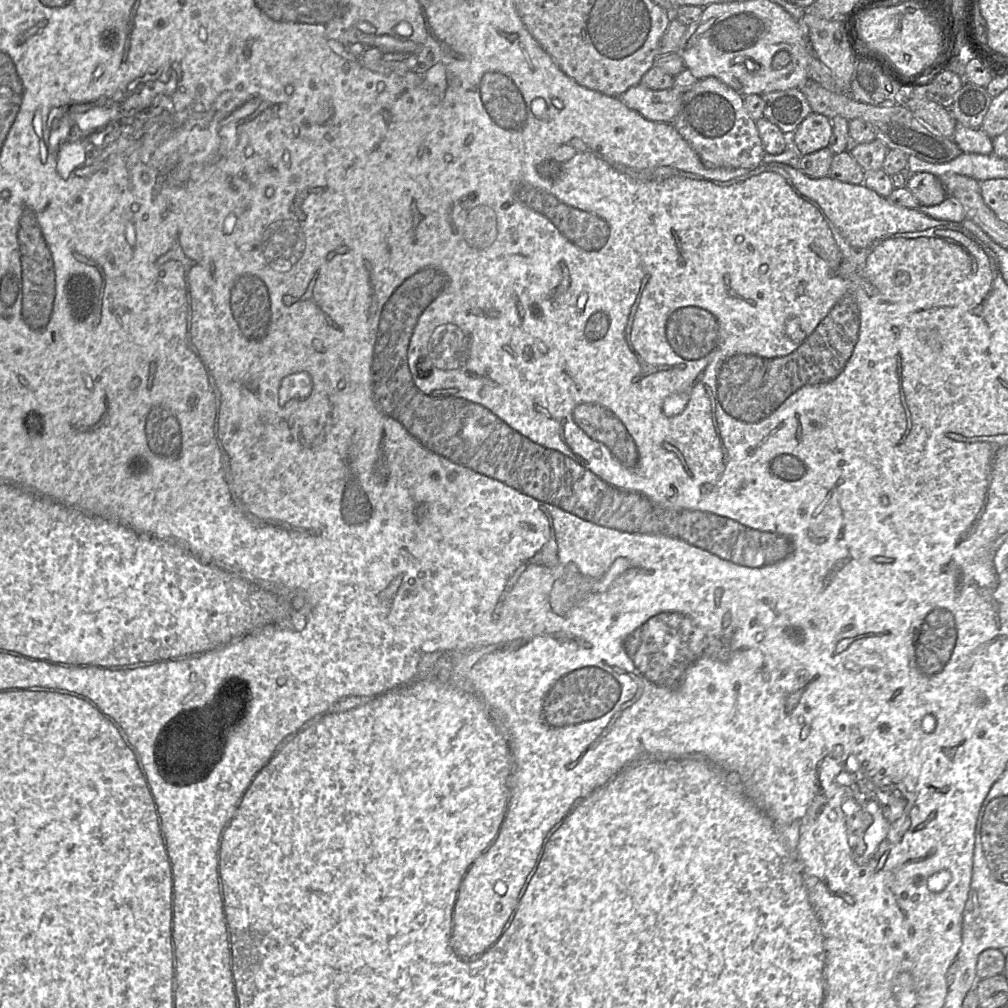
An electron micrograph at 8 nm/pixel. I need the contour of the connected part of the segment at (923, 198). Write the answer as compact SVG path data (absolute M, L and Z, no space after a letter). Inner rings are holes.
M928 172L910 174L906 187L919 201L920 205L924 206L938 205L948 197L940 179Z

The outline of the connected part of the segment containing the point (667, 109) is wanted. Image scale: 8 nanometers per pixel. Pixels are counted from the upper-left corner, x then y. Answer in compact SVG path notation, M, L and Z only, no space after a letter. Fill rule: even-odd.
M640 83L618 98L644 118L664 123L670 123L676 118L682 104L682 93L678 89L653 90Z

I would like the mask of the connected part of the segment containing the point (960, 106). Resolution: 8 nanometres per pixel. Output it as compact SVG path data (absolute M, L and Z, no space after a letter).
M964 82L955 95L955 100L949 110L956 122L977 129L981 127L992 98L985 87L971 82Z

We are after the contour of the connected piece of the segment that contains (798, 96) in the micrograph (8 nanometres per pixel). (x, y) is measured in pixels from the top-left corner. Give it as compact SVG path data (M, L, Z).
M798 88L769 92L760 96L765 101L763 116L788 136L812 112L807 98Z

